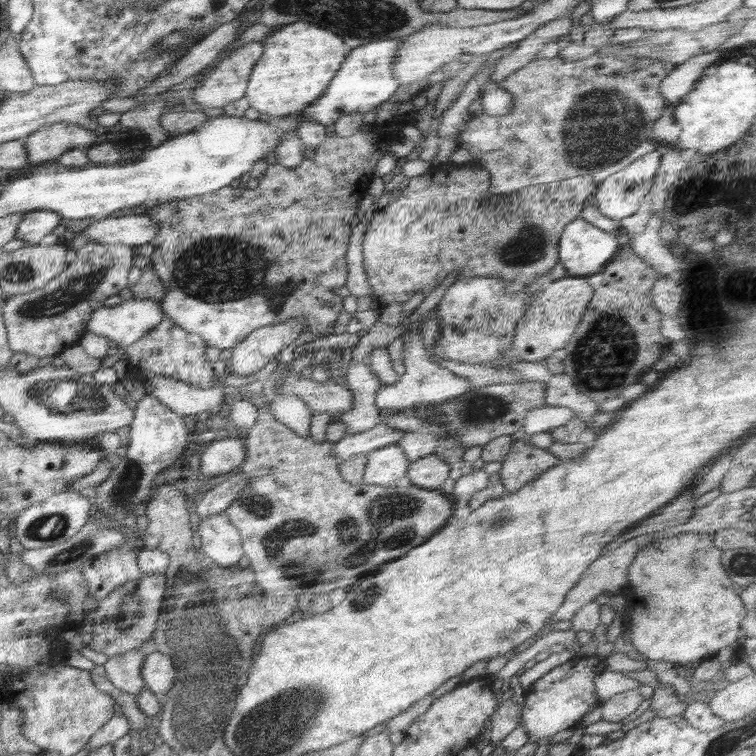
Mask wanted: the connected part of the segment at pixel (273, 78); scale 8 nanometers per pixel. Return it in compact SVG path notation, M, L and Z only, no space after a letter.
M304 21L273 29L263 43L264 52L252 69L245 96L252 108L269 119L300 112L318 100L349 52L336 33Z

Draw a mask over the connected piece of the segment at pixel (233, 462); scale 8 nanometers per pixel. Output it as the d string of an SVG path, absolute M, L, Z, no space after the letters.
M228 437L212 441L200 456L197 472L209 483L214 477L240 466L246 458L244 439Z

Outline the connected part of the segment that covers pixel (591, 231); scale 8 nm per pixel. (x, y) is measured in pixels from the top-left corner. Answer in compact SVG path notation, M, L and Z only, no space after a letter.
M578 217L564 227L558 256L567 275L587 277L600 273L620 249L616 233L607 233Z

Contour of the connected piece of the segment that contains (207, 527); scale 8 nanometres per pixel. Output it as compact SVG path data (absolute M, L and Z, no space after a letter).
M226 512L202 518L196 531L204 551L218 567L237 566L243 552L243 540L238 528L228 520Z

